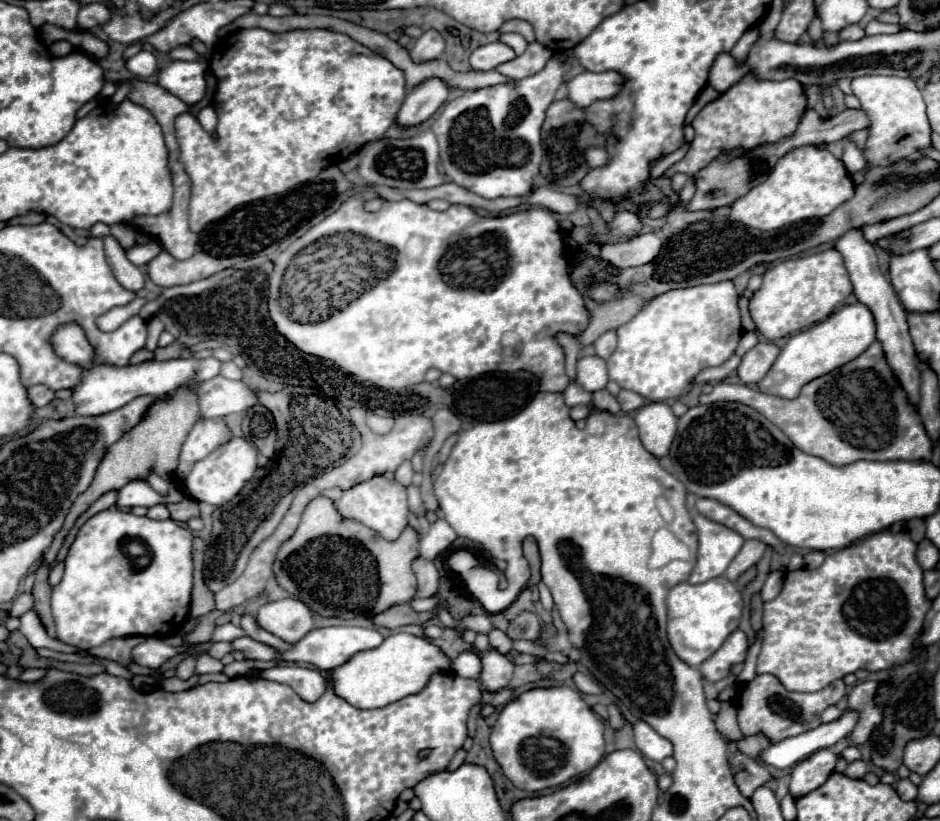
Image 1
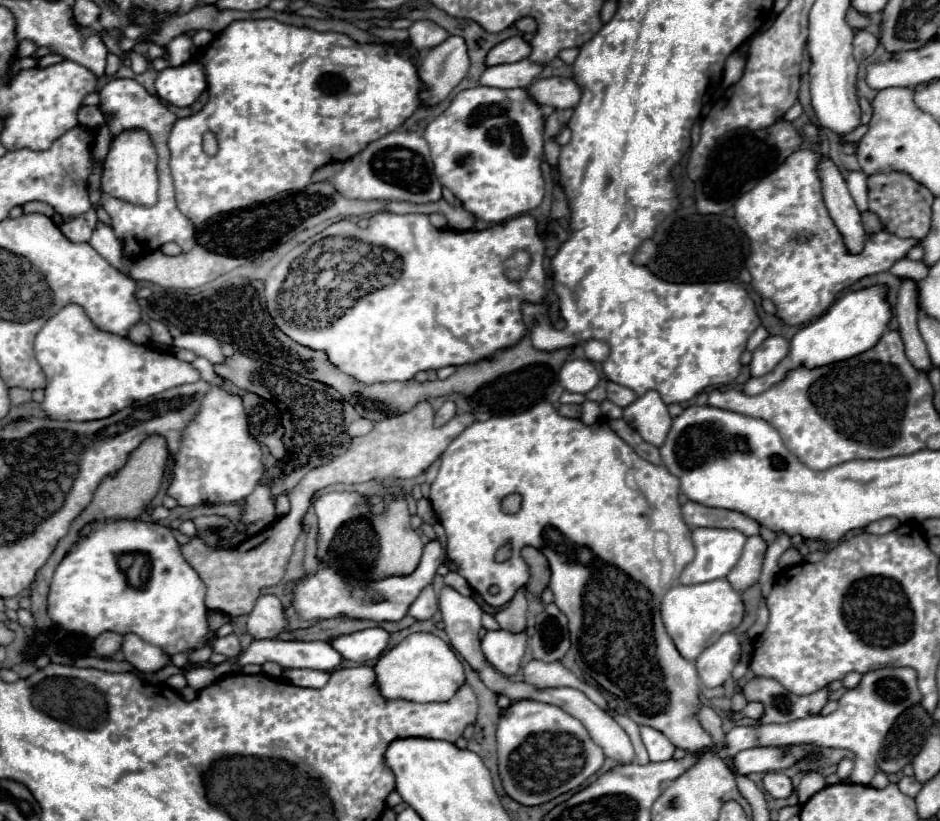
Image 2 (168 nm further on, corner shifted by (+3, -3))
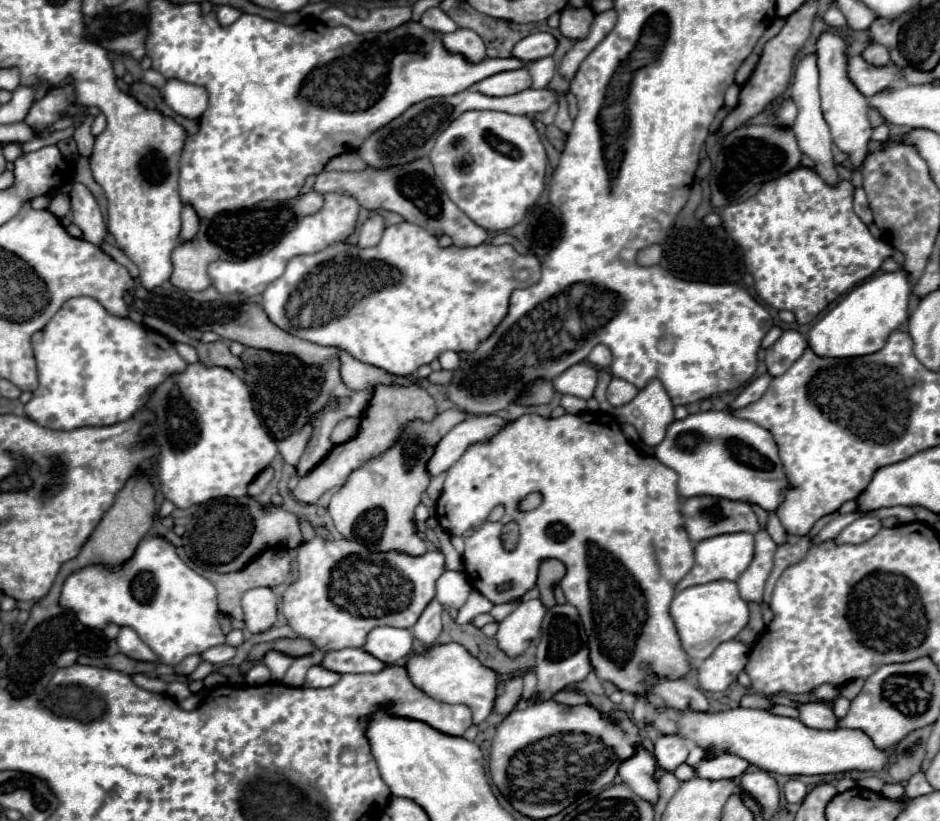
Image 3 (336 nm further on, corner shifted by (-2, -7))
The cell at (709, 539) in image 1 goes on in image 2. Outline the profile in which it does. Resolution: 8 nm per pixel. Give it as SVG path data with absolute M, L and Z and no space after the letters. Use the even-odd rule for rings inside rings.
M695 529L695 559L683 569L679 583L705 583L725 577L741 557L747 537L737 529Z

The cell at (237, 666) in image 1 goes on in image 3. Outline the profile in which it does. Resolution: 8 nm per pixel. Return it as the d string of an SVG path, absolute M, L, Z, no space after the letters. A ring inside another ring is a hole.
M376 627L372 633L368 633L362 649L386 665L396 665L412 653L412 633L408 629Z

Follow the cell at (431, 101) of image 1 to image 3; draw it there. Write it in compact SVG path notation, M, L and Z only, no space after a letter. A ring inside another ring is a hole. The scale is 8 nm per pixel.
M458 29L454 33L448 33L442 37L442 43L450 53L462 55L470 63L480 63L486 57L482 39L470 29Z

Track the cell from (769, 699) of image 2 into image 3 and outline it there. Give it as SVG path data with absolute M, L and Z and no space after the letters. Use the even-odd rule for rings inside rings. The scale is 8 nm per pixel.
M808 701L802 705L796 705L796 709L800 711L798 719L812 729L834 729L836 727L834 711L822 701Z

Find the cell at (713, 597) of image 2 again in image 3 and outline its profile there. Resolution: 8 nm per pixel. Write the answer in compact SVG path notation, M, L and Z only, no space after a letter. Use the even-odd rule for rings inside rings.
M712 581L676 593L670 605L670 615L686 655L694 661L704 661L720 643L734 639L744 629L748 623L748 603L740 597L734 581Z

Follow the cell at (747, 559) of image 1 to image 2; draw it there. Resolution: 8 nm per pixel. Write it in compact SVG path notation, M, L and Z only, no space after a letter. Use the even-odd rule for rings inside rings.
M755 535L755 537L747 539L747 545L743 549L743 555L741 555L739 563L727 575L727 581L733 585L735 591L745 591L759 581L765 551L767 551L767 543L763 541L761 535Z

